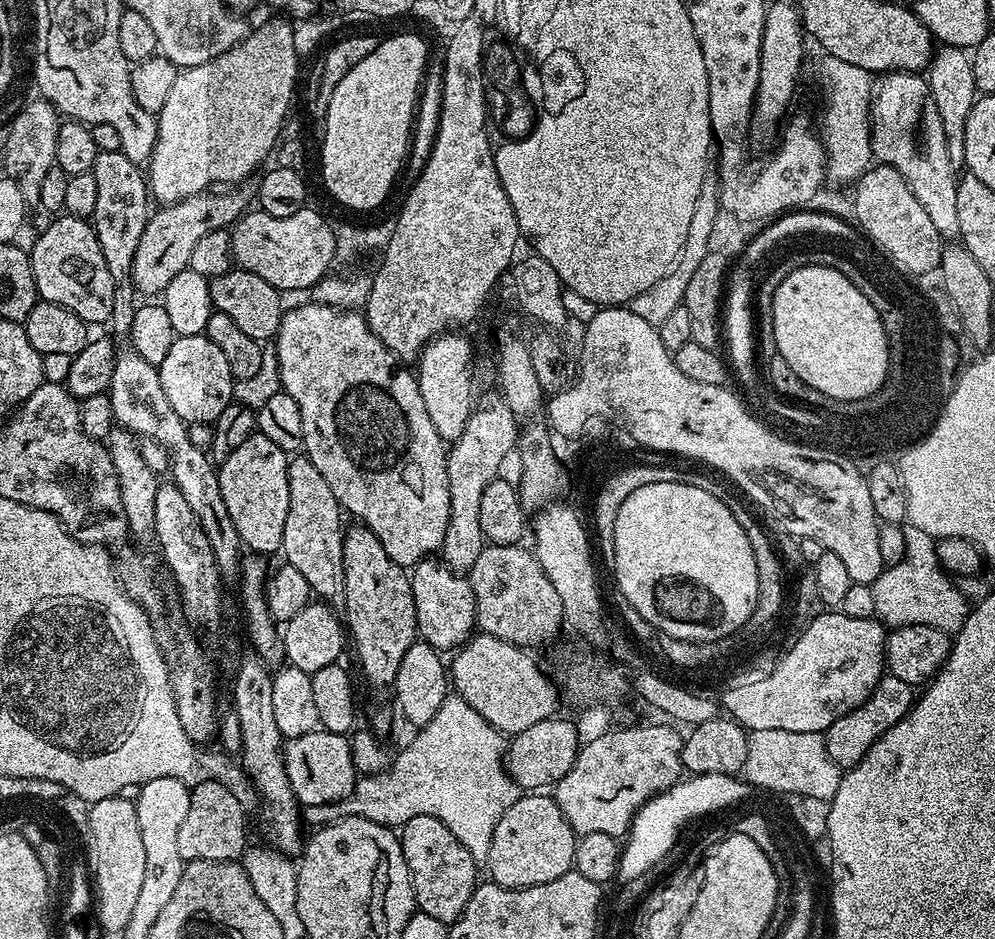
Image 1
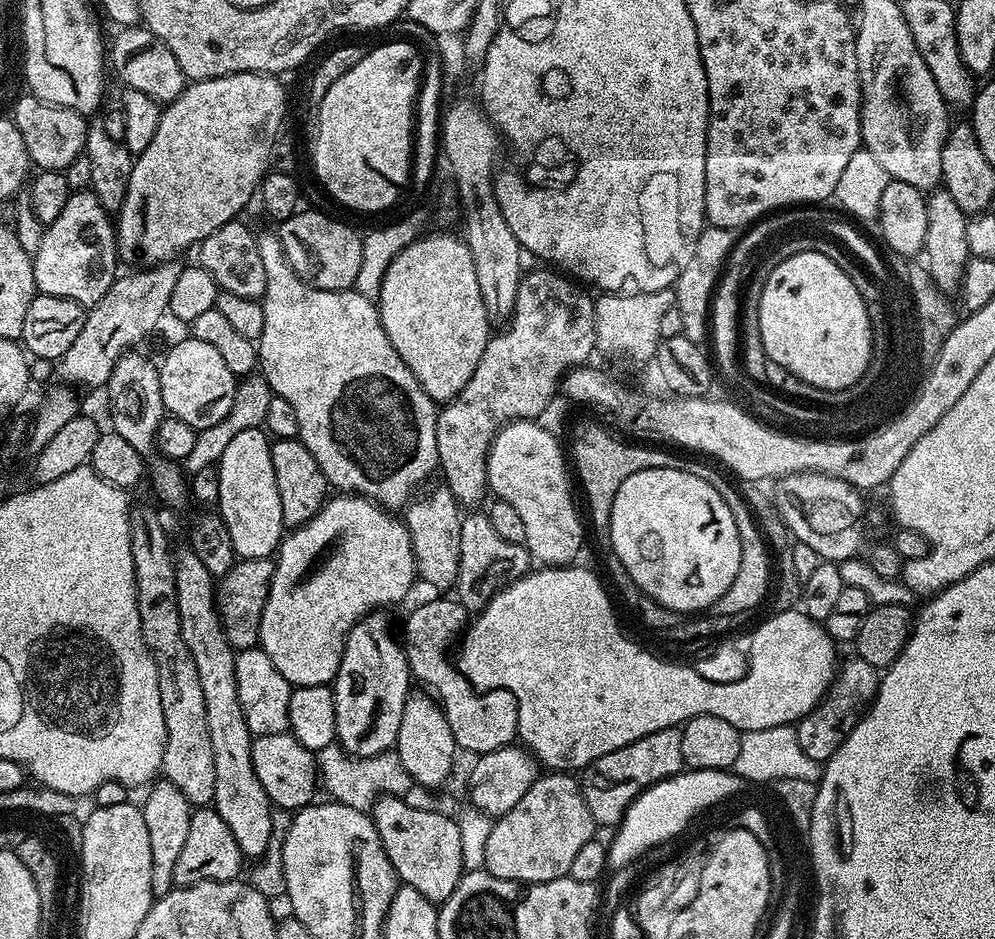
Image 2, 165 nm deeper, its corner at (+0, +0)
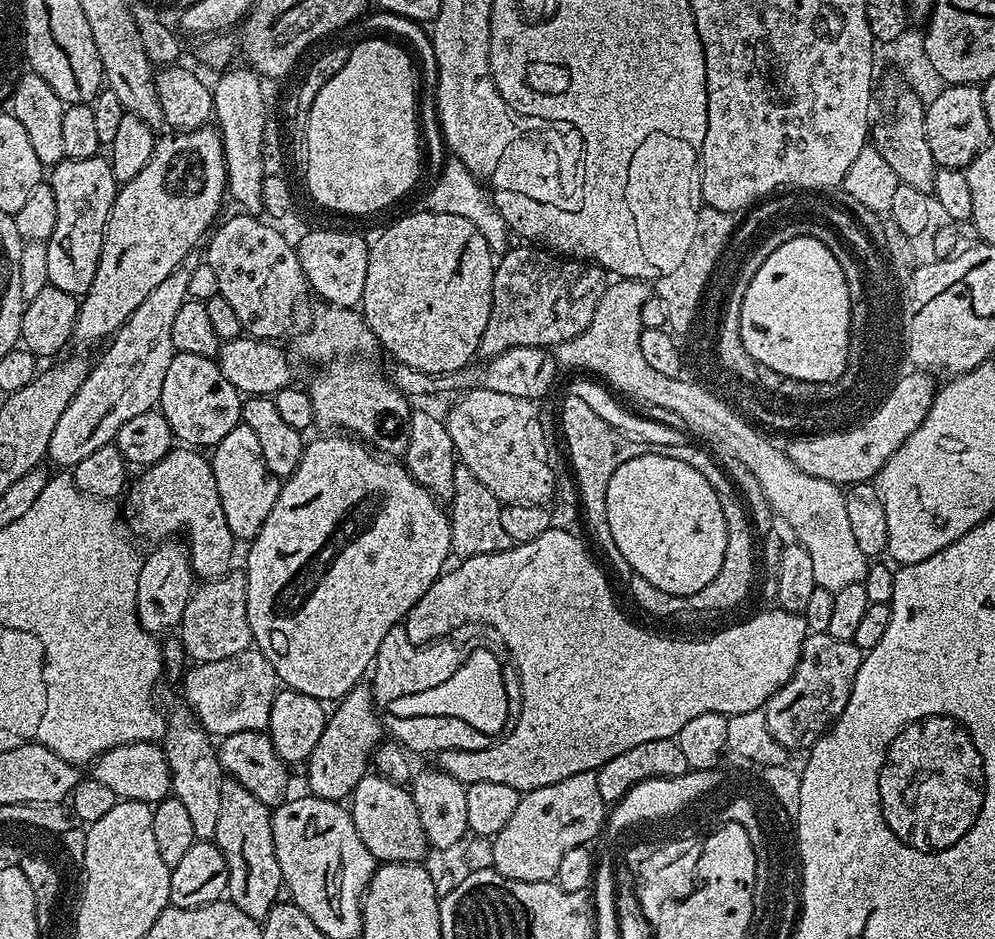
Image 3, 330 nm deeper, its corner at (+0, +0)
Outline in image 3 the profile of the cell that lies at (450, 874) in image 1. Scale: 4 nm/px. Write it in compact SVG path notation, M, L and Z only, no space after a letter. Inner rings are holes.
M379 774L366 775L362 782L358 782L358 786L354 786L350 797L350 811L354 830L358 830L358 838L366 842L366 850L370 850L376 861L386 864L414 864L429 855L430 845L423 832L418 809L411 791L405 785L395 784L393 780Z

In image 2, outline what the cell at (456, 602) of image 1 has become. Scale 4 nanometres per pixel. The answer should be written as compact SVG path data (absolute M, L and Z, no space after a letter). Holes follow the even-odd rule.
M447 486L432 488L425 496L419 496L407 505L402 516L408 525L412 547L416 549L416 571L421 581L425 580L436 588L451 589L456 582L460 561L462 506Z

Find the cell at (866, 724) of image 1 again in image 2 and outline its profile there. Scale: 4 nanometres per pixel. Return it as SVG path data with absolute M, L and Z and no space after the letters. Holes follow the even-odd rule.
M857 654L851 658L852 660L846 661L845 664L843 661L839 665L832 685L828 687L828 692L818 707L810 710L810 714L801 716L795 725L798 734L798 746L802 746L802 751L809 758L821 762L829 760L838 750L838 746L842 746L842 742L850 734L850 730L854 730L854 726L859 722L860 717L868 711L876 696L881 673Z

